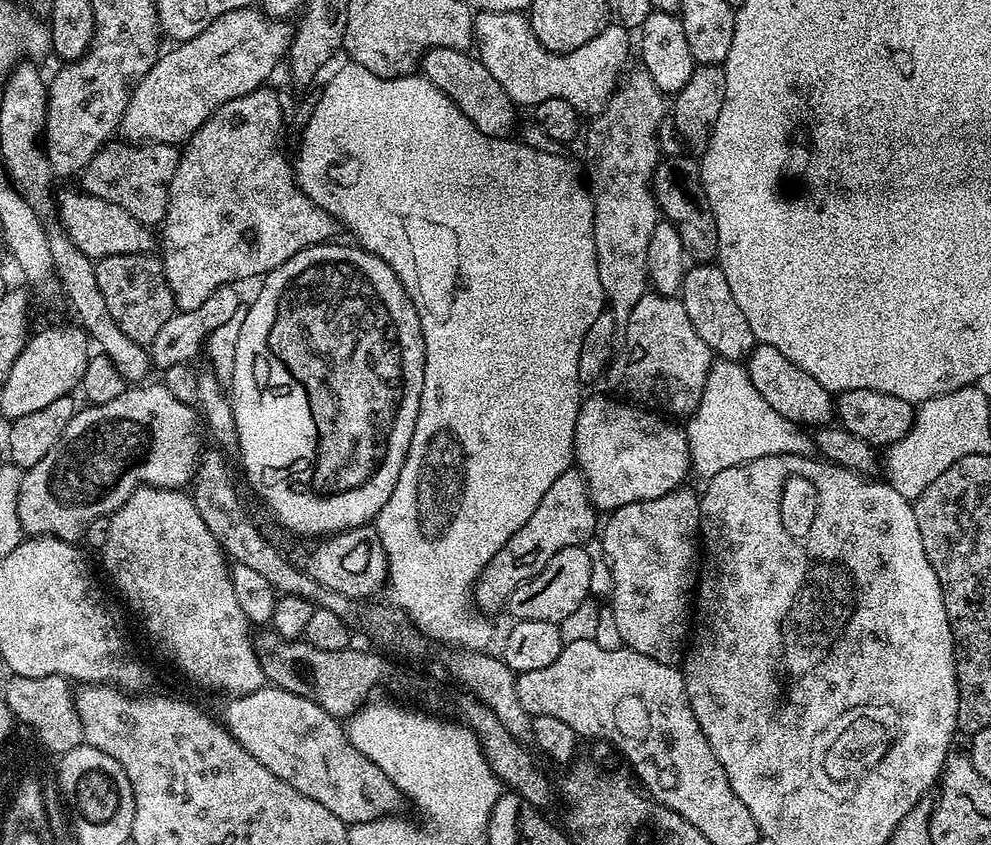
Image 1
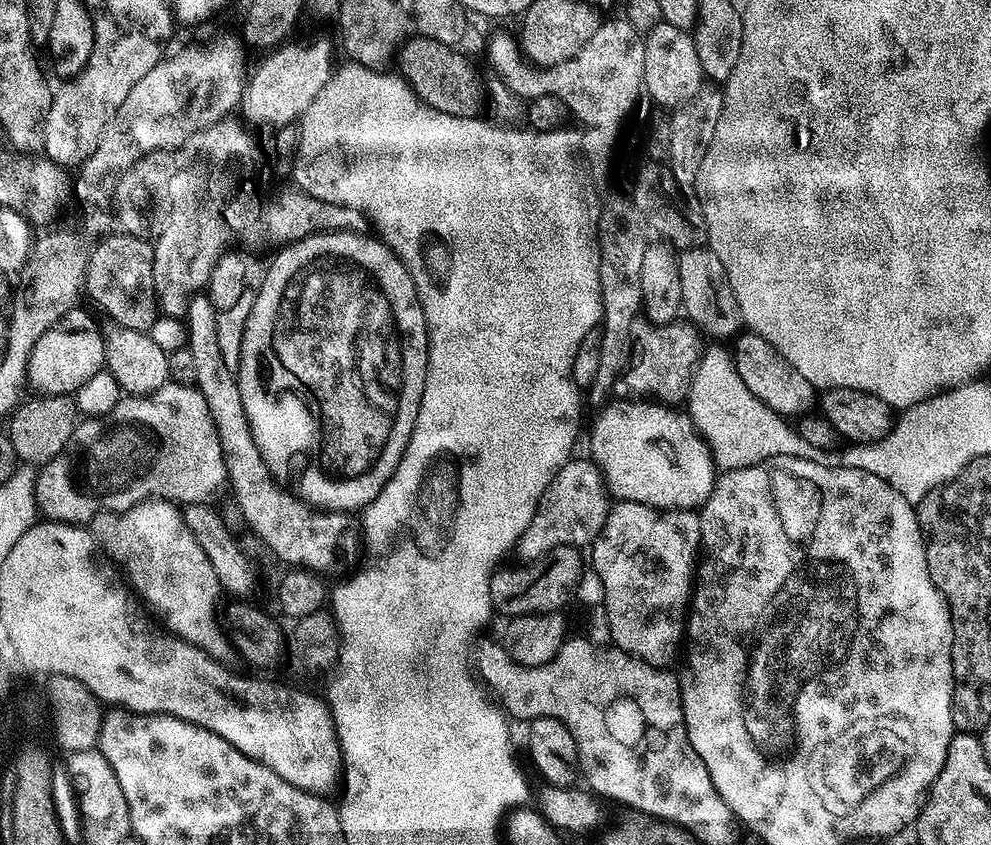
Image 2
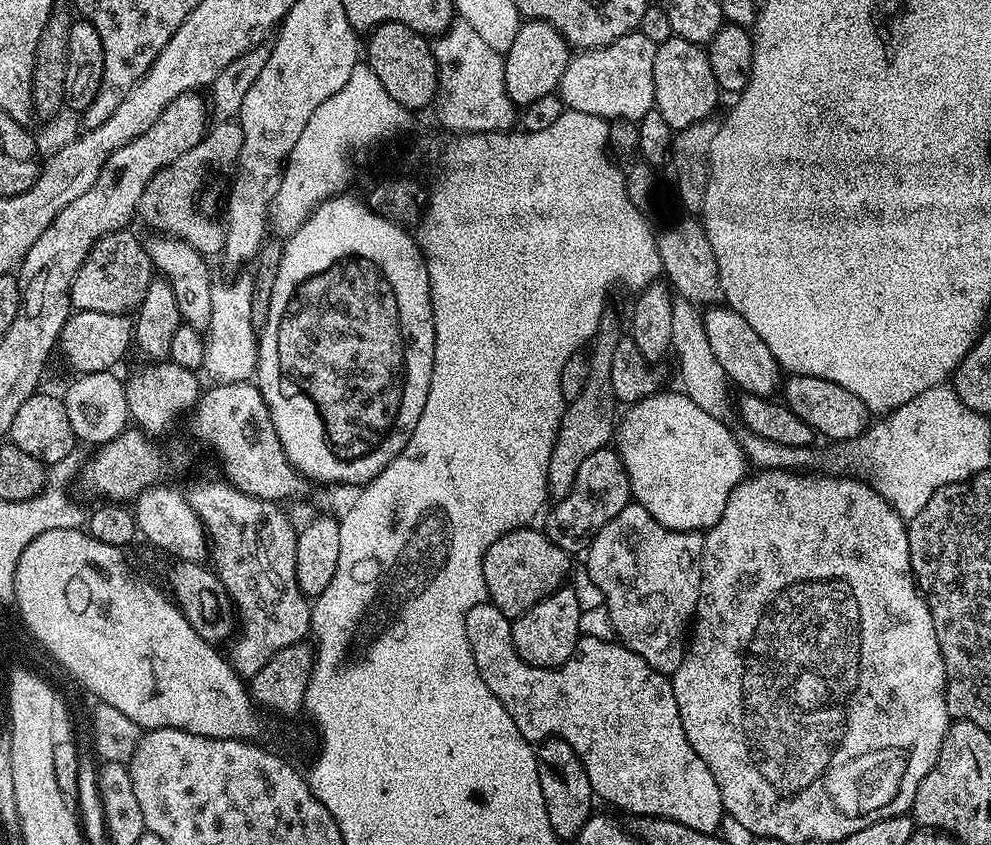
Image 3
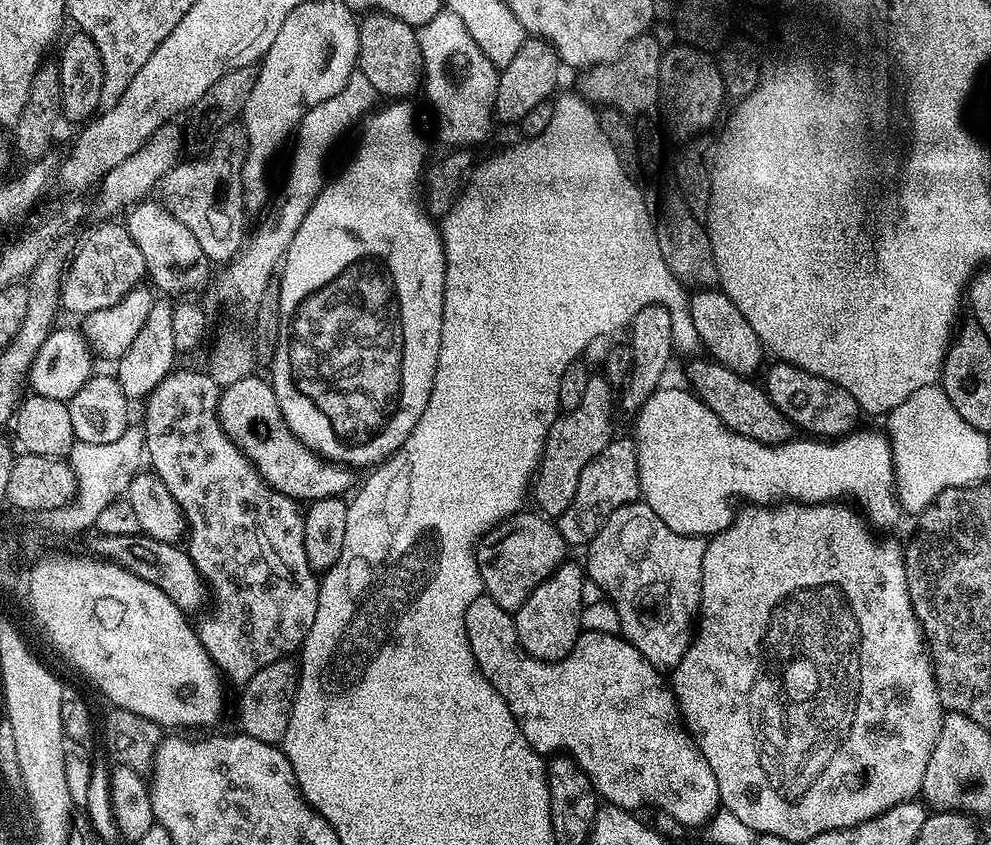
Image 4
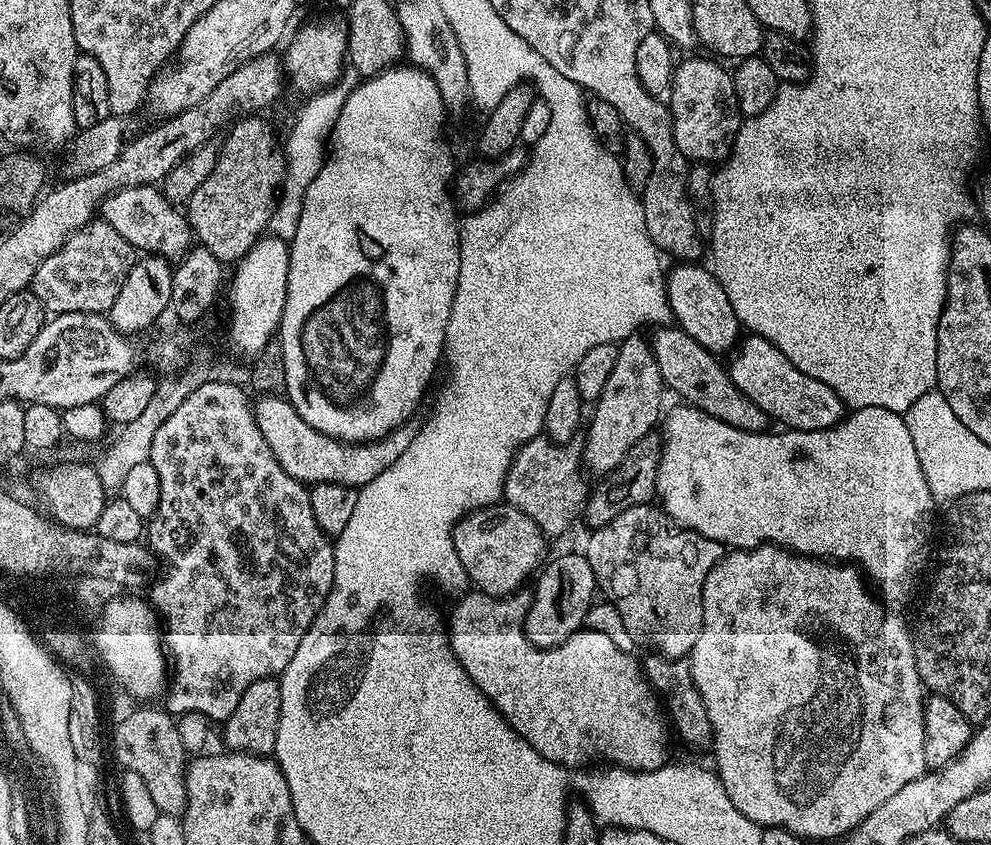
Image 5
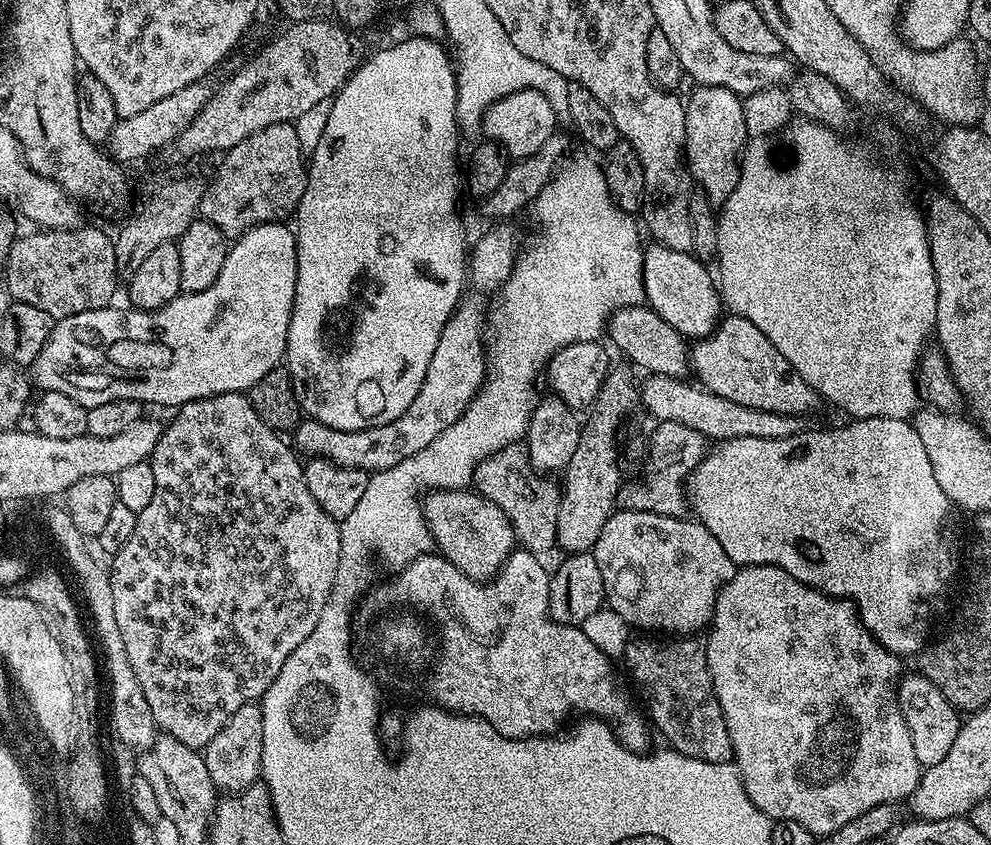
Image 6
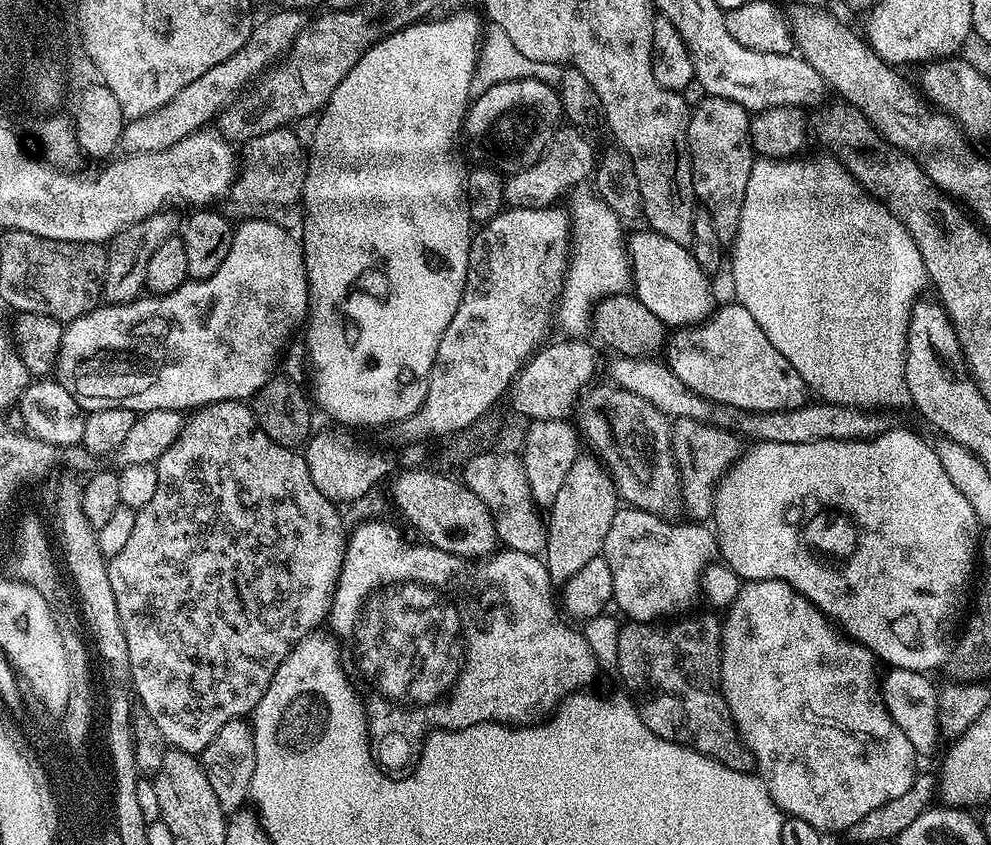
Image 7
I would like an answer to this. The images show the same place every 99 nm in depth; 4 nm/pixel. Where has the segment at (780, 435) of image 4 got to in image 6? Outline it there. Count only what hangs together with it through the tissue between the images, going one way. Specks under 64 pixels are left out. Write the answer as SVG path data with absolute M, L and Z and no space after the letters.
M647 303L631 304L618 310L608 319L606 329L607 339L612 339L611 347L621 352L628 360L633 360L645 373L654 376L669 376L670 378L685 379L690 372L689 341L666 322L656 311L649 308Z

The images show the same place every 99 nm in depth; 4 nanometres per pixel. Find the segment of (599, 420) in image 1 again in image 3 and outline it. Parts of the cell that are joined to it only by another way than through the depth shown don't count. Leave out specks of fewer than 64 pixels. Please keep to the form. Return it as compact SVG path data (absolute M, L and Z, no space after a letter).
M657 390L651 396L644 396L641 400L636 401L627 409L628 412L619 417L618 427L614 433L614 447L620 453L622 458L622 466L626 466L626 474L628 481L632 487L632 500L637 504L641 504L650 515L658 522L662 522L662 526L673 528L679 532L699 532L712 528L718 522L718 518L722 518L722 510L726 510L726 502L728 495L734 490L734 486L738 486L741 480L745 479L746 473L749 471L750 465L744 455L744 449L741 441L736 440L736 436L727 427L725 421L714 418L710 414L706 414L706 410L702 410L702 406L698 406L692 399L685 396L683 391L664 392L665 390Z

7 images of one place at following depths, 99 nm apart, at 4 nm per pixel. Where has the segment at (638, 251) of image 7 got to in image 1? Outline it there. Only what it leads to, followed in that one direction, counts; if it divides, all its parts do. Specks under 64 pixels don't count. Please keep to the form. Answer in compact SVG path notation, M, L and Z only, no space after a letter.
M757 343L756 347L746 357L746 367L750 374L750 382L754 382L754 390L766 398L767 404L774 406L782 418L790 418L790 422L801 426L824 426L829 423L828 419L834 416L834 396L827 392L822 382L810 378L802 366L794 366L786 354L774 350L774 346L766 346Z

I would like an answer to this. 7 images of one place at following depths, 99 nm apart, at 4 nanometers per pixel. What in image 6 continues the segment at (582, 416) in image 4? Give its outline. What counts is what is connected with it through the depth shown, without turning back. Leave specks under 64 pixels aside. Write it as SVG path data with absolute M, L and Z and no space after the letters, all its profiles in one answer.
M517 442L507 444L493 456L487 456L476 468L474 477L475 491L484 499L494 502L512 522L521 549L537 554L553 551L558 534L558 510L562 488L552 478L545 478L536 471L527 447Z

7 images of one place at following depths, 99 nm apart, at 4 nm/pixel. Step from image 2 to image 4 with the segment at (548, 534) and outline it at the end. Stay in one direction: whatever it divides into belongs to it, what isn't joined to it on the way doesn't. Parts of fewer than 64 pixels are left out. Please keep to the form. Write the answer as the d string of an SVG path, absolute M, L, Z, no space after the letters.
M612 439L604 447L602 454L588 463L582 470L582 478L578 482L578 490L570 501L570 506L558 518L558 527L565 545L580 544L586 546L602 530L606 518L614 514L623 504L635 504L641 499L640 479L638 478L638 454L635 439Z

